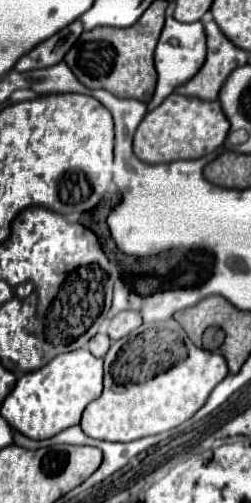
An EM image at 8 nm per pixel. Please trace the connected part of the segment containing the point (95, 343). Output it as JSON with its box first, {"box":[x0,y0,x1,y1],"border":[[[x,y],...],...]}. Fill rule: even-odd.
{"box":[89,333,111,357],"border":[[[97,333],[97,335],[89,341],[89,351],[91,351],[95,357],[103,357],[103,355],[109,351],[109,345],[111,345],[111,339],[109,339],[105,333]]]}

